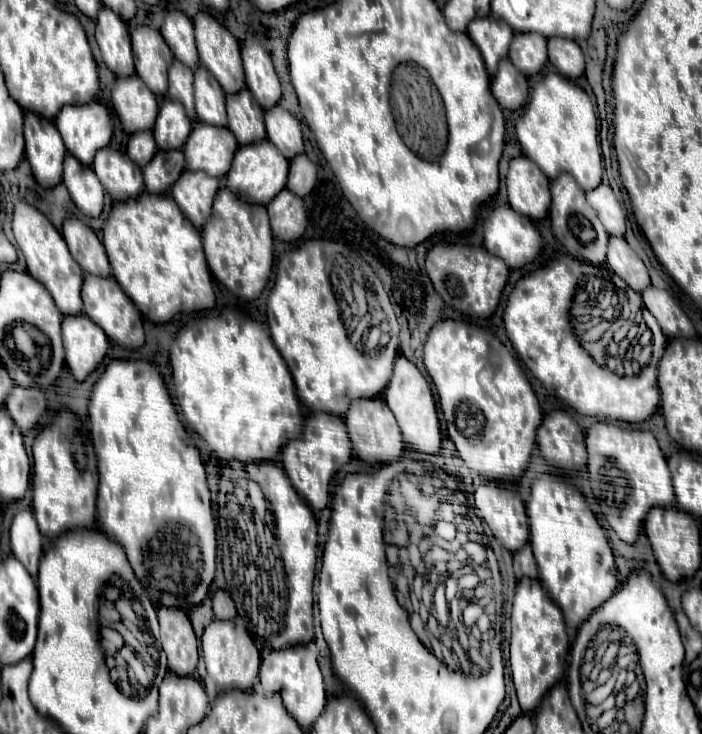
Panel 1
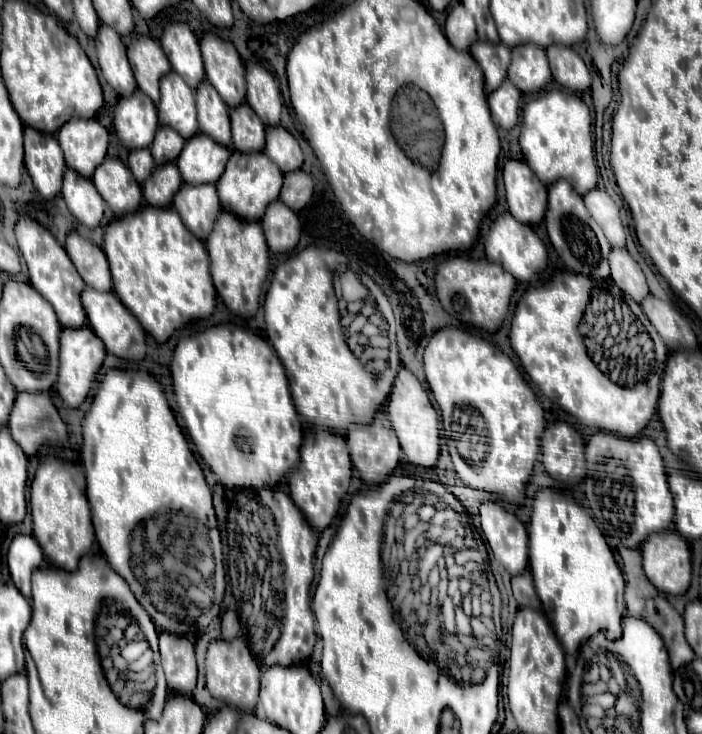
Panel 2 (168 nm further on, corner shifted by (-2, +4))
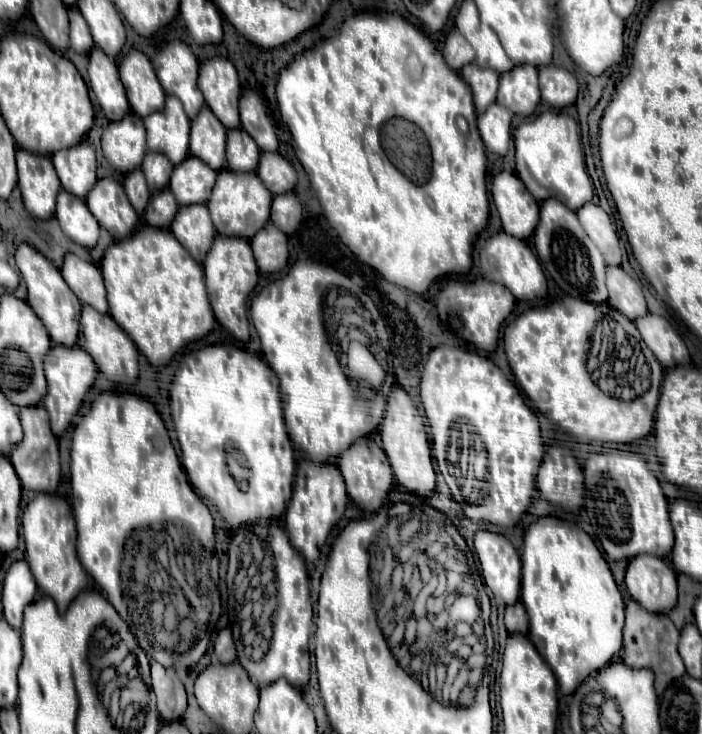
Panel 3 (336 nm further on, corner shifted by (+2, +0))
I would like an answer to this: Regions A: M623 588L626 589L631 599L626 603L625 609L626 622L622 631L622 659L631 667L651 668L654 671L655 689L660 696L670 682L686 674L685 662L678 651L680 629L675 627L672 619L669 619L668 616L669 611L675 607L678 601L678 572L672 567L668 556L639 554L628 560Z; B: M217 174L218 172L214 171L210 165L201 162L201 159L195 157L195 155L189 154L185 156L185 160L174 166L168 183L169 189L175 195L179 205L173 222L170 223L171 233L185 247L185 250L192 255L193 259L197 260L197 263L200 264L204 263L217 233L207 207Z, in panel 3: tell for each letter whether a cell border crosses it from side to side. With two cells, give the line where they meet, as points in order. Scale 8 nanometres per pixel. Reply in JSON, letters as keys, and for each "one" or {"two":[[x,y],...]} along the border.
{"A":{"two":[[631,598],[648,610],[667,614]]},"B":{"two":[[206,204],[200,202],[179,206]]}}

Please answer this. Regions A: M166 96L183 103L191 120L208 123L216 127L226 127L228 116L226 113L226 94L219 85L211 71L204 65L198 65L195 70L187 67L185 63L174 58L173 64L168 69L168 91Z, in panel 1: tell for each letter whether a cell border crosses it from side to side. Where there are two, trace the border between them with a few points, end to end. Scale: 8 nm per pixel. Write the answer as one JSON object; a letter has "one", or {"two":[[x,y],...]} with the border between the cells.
{"A":{"two":[[194,70],[193,107],[196,119]]}}

